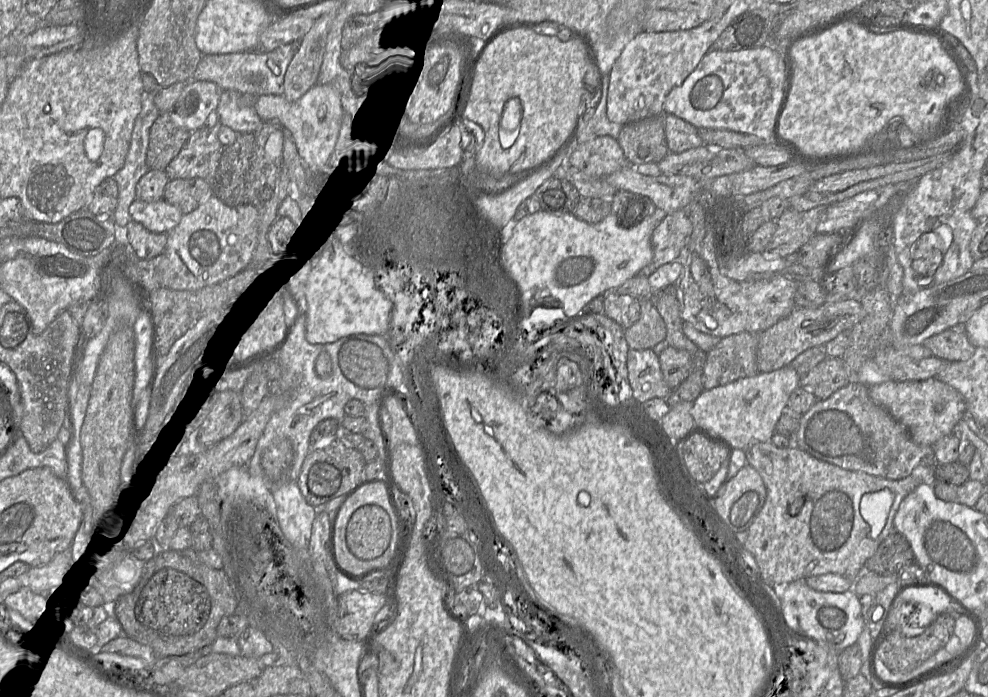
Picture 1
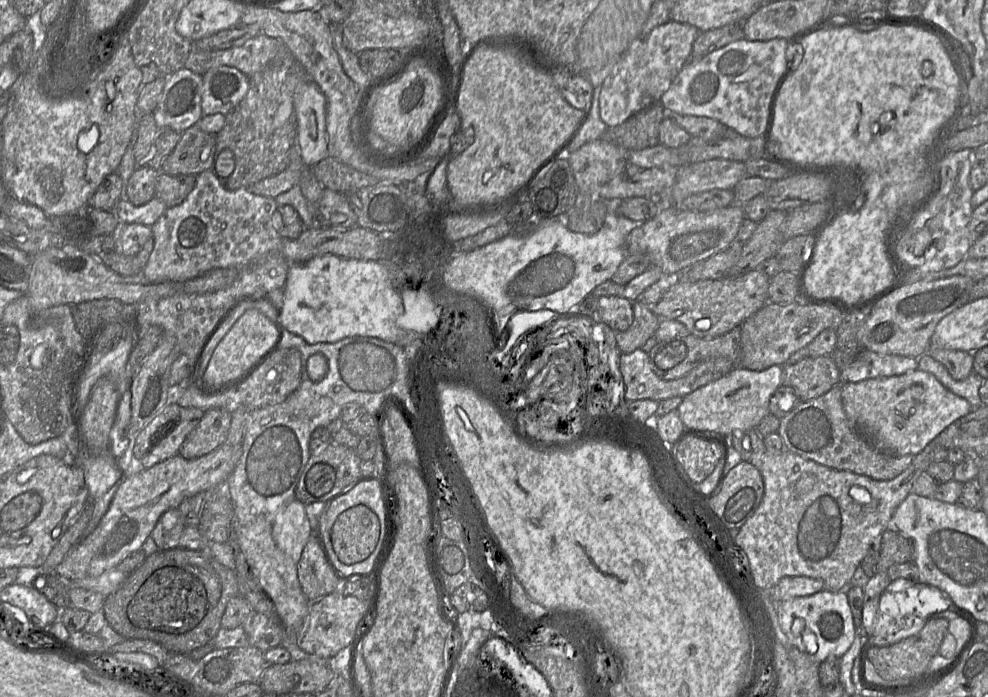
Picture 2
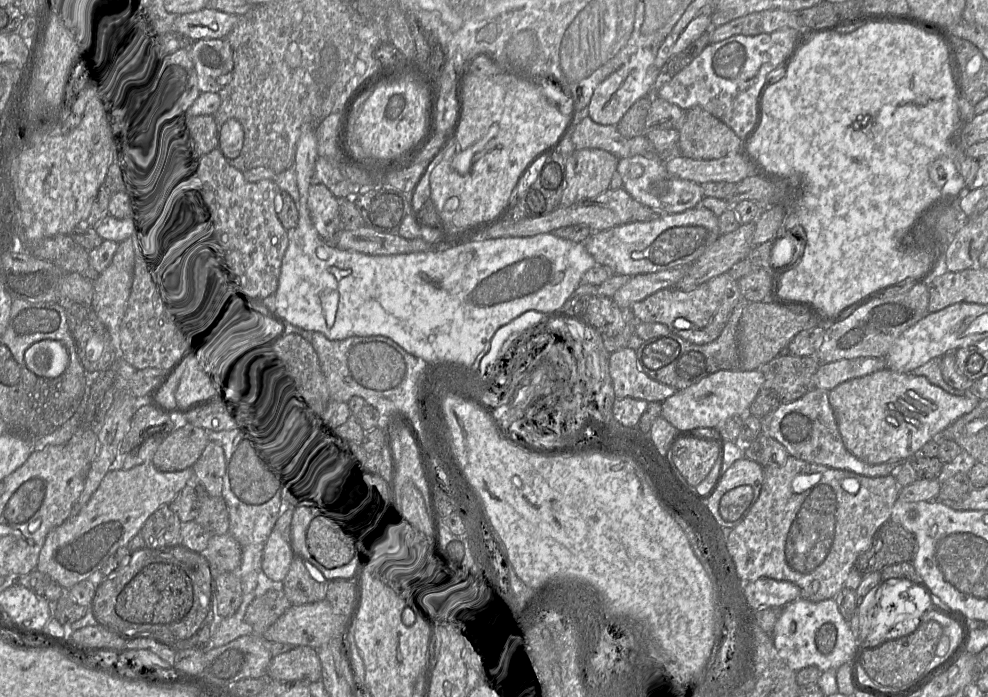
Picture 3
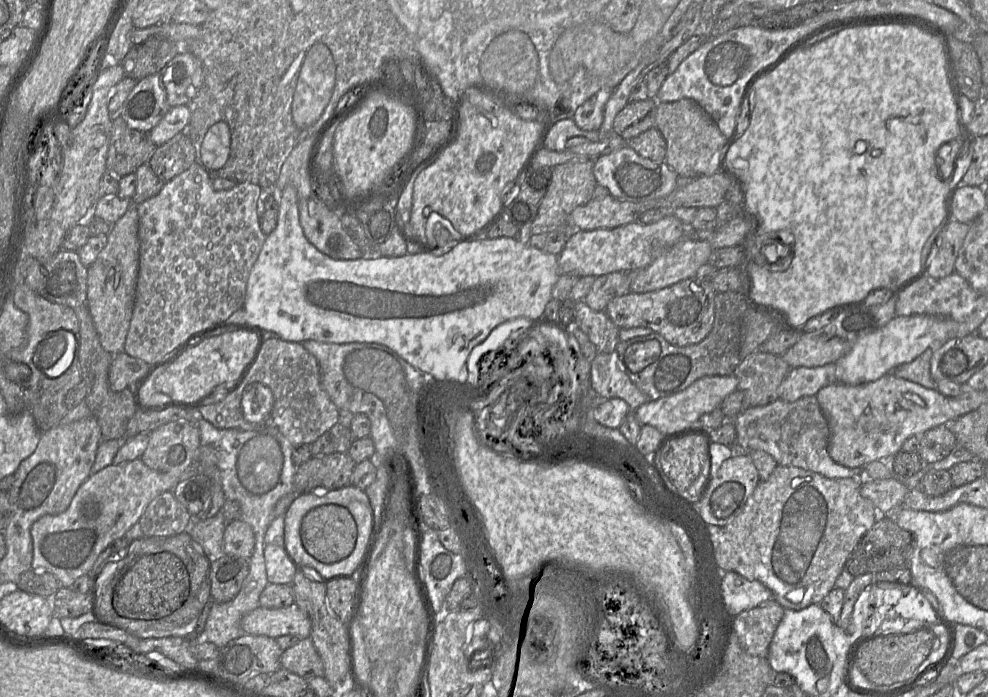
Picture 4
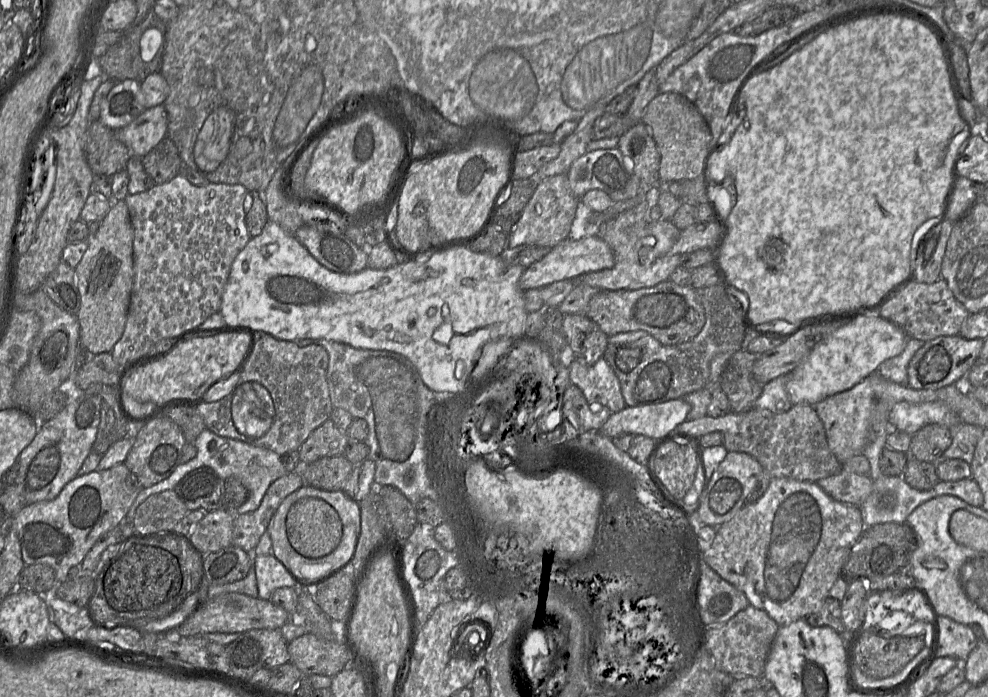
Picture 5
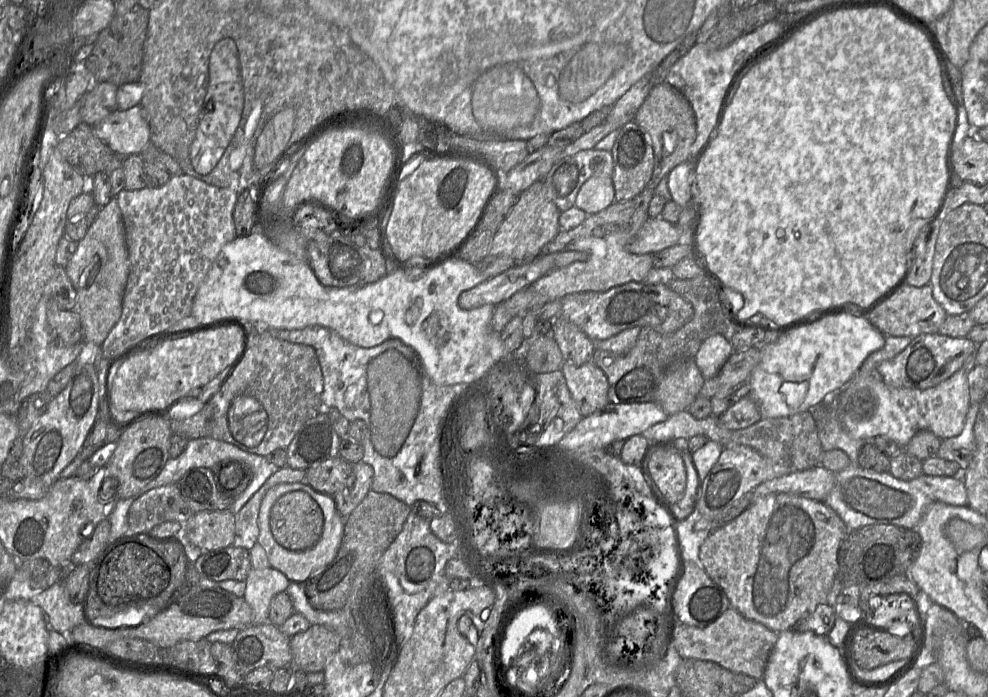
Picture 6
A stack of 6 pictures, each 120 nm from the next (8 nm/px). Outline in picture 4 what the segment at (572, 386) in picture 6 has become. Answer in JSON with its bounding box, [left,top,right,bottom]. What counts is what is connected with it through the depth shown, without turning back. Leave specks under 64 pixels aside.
[590,350,647,411]

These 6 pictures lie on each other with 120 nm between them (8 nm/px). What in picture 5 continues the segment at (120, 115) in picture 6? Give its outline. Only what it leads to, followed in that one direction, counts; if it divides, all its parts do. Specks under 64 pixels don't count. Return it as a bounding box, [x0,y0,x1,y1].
[115,104,167,158]

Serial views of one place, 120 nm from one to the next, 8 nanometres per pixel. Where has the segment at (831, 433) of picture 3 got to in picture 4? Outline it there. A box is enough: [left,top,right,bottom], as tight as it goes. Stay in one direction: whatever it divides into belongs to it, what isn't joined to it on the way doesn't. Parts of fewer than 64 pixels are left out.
[731,396,865,478]

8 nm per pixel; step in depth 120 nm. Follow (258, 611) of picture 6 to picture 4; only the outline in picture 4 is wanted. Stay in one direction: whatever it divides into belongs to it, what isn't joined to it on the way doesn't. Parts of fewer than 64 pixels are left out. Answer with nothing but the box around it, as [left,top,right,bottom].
[264,544,299,585]

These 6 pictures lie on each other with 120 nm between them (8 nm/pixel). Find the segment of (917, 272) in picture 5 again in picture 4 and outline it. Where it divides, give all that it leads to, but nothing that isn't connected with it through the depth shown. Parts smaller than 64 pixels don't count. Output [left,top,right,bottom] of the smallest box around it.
[924,219,970,278]

